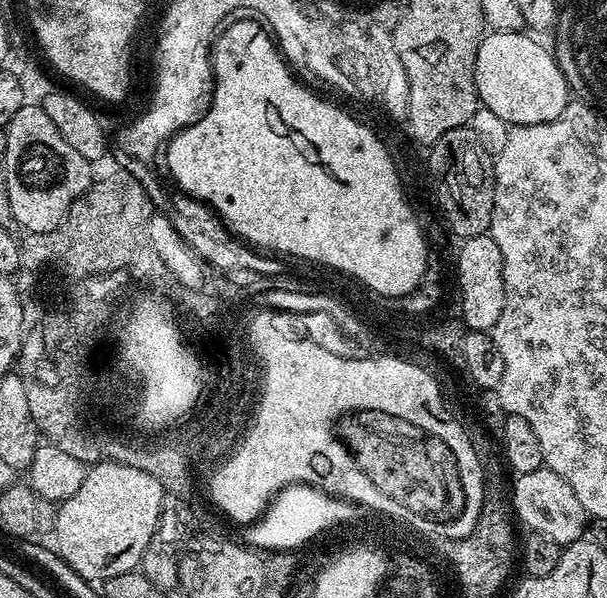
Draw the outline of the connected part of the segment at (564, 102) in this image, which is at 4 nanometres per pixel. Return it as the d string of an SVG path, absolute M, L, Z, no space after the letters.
M502 30L485 33L480 41L478 56L476 57L476 87L483 109L489 110L496 118L501 118L508 126L525 126L526 124L542 124L562 116L568 107L568 82L560 71L560 66L548 55L544 46L539 46L527 33Z

